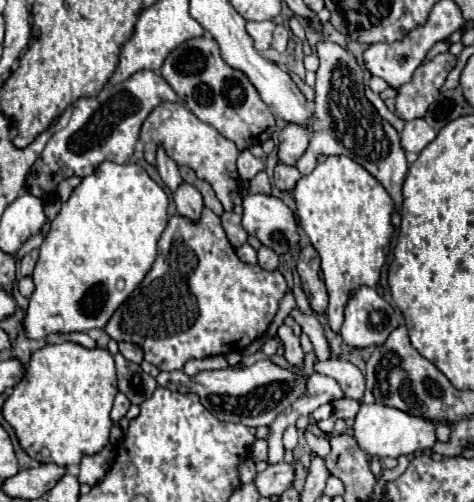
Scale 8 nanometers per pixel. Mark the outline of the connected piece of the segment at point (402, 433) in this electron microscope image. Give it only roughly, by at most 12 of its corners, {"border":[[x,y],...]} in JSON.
{"border":[[362,404],[352,428],[366,454],[432,448],[432,422]]}

